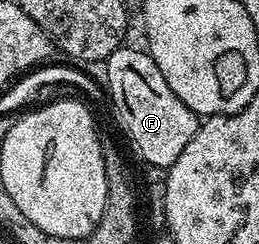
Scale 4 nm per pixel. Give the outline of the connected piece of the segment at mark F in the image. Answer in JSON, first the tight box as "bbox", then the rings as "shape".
{"bbox":[104,44,199,168],"shape":[[[123,44],[106,58],[104,69],[106,82],[110,85],[110,102],[127,140],[148,165],[169,168],[176,156],[184,152],[188,140],[196,136],[199,115],[193,114],[184,100],[168,88],[164,72],[156,68],[153,56],[145,49],[133,50],[130,44]]]}

